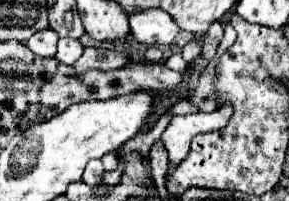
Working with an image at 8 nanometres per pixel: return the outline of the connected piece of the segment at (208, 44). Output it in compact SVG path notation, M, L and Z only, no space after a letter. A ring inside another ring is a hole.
M215 21L215 23L209 27L209 31L205 33L203 53L201 53L201 55L203 55L205 59L213 59L215 53L217 53L217 47L219 47L219 43L221 43L221 39L223 39L223 25Z

